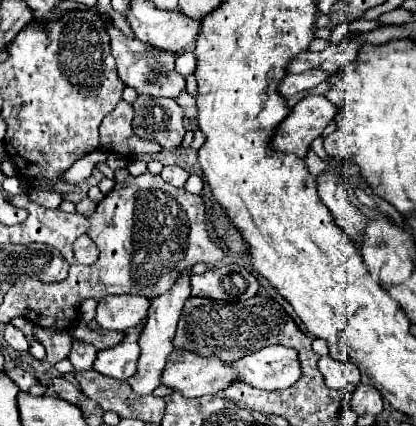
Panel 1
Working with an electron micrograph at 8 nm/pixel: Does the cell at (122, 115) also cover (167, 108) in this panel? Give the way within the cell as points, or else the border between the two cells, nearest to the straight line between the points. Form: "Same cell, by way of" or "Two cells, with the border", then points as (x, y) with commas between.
Two cells, with the border (132, 105), (132, 127), (134, 128), (136, 135), (139, 138), (159, 143), (163, 147), (163, 149)

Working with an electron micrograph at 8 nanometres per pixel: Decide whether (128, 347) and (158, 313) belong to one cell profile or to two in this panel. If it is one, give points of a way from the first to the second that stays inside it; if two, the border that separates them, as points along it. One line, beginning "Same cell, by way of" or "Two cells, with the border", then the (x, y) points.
Two cells, with the border (128, 380), (130, 380), (137, 373), (137, 366), (141, 355), (139, 340), (140, 337), (143, 335), (145, 324), (147, 323), (147, 318)

